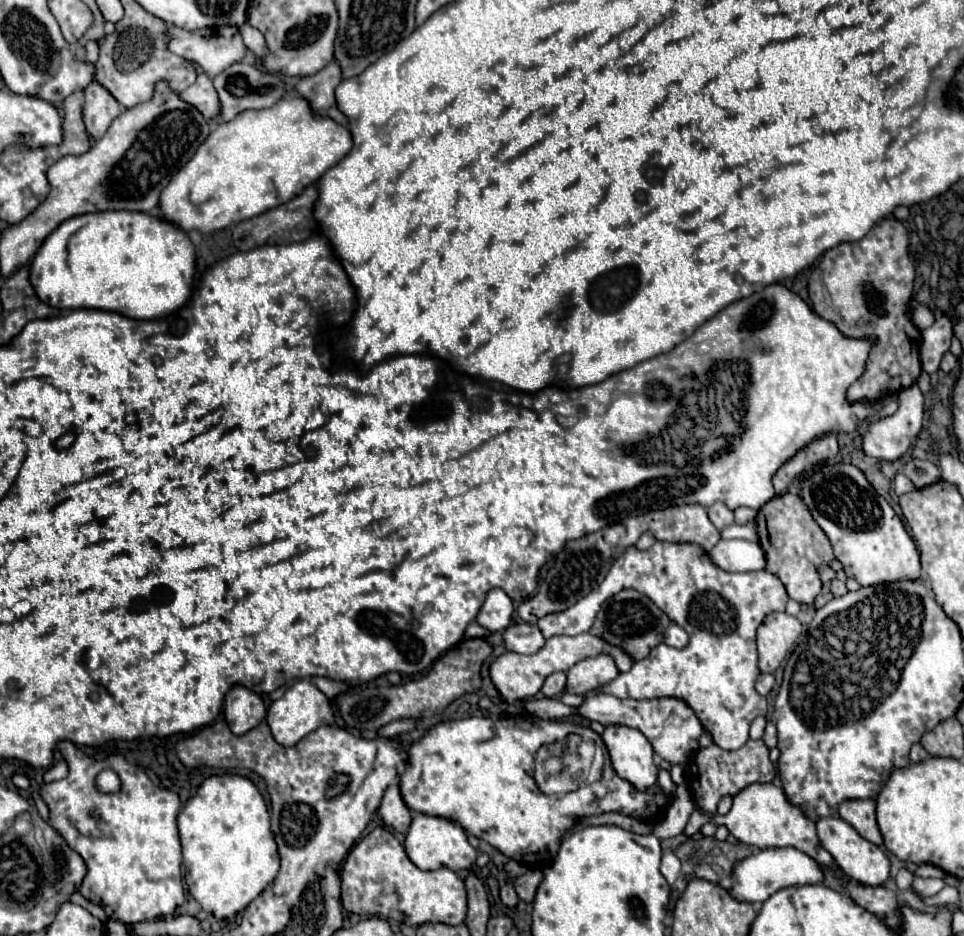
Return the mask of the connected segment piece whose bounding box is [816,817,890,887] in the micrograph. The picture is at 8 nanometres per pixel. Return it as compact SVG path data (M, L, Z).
M822 817L822 819L816 821L816 827L818 827L818 839L820 839L822 847L834 857L836 865L848 877L852 877L858 883L872 885L872 887L876 887L876 885L880 885L880 883L884 883L888 879L890 861L884 855L884 851L878 845L874 845L874 843L866 841L864 837L860 837L854 831L854 827L850 827L844 819L840 819L840 817Z

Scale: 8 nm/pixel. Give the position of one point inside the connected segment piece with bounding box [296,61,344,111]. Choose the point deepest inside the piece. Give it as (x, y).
(319, 89)

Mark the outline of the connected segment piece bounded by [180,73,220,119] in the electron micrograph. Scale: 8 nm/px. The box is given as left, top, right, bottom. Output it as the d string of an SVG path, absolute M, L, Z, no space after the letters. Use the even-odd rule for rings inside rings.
M204 73L198 75L198 79L184 89L182 99L186 99L186 103L194 105L206 119L216 119L220 115L220 99L218 93L214 91L214 85L208 77L204 77Z

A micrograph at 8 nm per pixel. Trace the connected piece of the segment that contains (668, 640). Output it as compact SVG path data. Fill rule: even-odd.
M672 623L672 625L666 629L664 643L670 645L670 647L678 647L678 649L680 649L680 647L686 647L686 643L688 643L688 635L686 635L686 631L684 631L680 625Z

